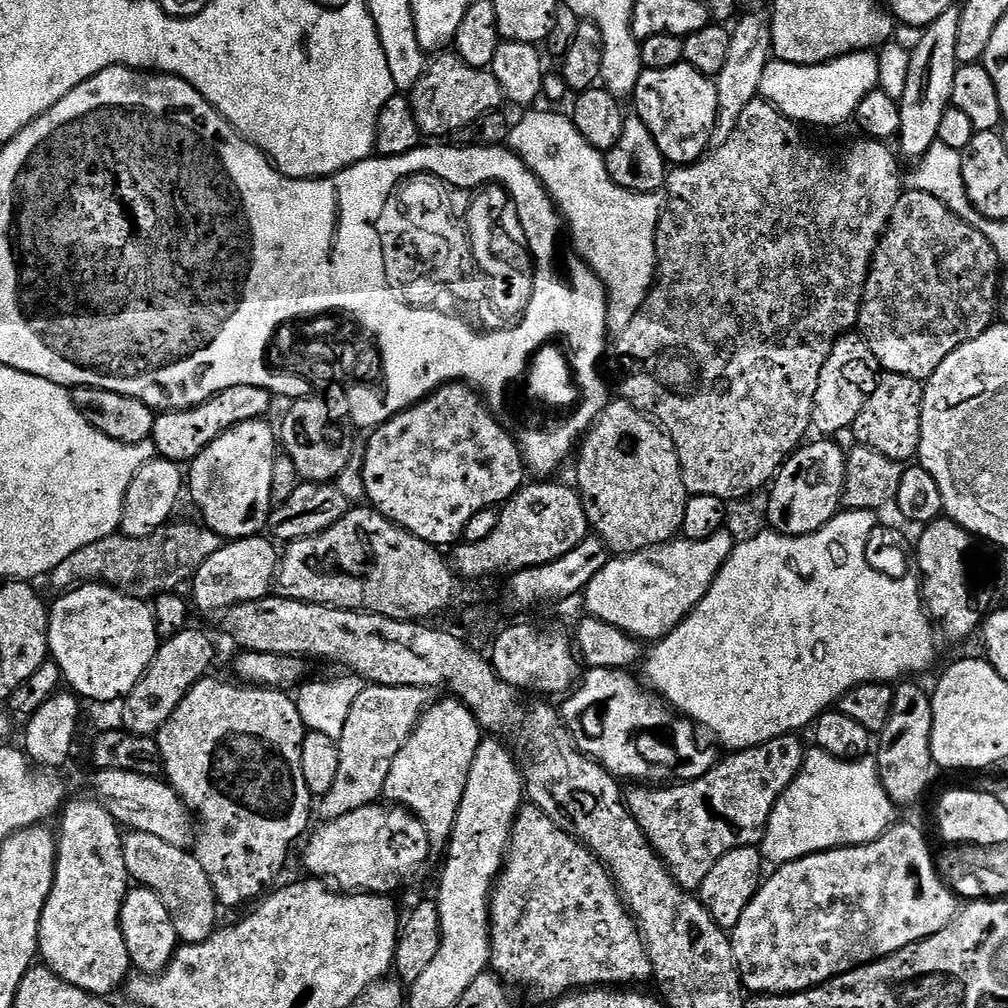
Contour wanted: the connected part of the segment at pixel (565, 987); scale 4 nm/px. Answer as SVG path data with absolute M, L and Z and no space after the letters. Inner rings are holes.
M528 802L520 809L516 815L516 821L512 827L512 840L508 843L508 855L504 858L504 866L500 870L492 886L490 897L490 919L492 922L492 958L490 961L491 971L495 972L501 980L509 985L521 984L524 988L529 988L536 996L541 996L545 1002L560 999L577 990L591 990L601 986L640 986L643 980L651 981L652 963L648 957L648 951L644 945L644 940L640 937L640 928L636 925L636 919L632 917L624 901L620 899L619 892L616 891L616 884L612 881L612 875L608 869L600 863L588 847L581 844L575 836L566 834L546 814L535 804Z

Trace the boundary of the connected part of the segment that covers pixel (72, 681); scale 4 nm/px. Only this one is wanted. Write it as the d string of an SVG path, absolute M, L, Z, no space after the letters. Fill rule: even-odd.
M82 584L55 598L56 605L51 605L48 614L48 651L60 668L63 683L85 701L97 700L100 704L123 701L138 686L162 643L156 635L151 607L141 597L106 584Z

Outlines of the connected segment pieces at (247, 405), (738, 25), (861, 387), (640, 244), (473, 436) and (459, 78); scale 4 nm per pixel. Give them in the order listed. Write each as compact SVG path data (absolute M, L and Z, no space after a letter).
M230 386L217 396L210 397L206 402L195 404L193 408L177 408L164 410L157 415L152 431L152 444L156 448L156 456L162 460L173 460L181 466L195 460L214 438L229 432L242 422L250 422L267 417L268 407L274 403L272 393L258 386Z
M748 14L735 23L731 29L729 53L722 70L715 77L716 89L718 90L719 122L712 135L713 147L724 145L730 138L737 125L742 111L759 95L763 71L770 62L771 57L771 25L769 17L762 14Z
M845 334L837 338L830 350L830 358L826 358L826 366L822 366L822 374L818 378L818 390L814 390L811 422L812 428L822 436L836 436L838 432L851 429L853 422L866 406L870 394L876 388L880 363L874 358L874 350L859 334Z
M528 110L520 121L513 123L508 130L507 147L511 148L517 156L522 158L522 162L530 169L530 171L542 182L542 186L548 192L548 196L556 203L556 207L563 219L566 221L566 228L572 231L572 240L576 243L576 248L580 251L580 256L600 275L600 280L604 283L604 288L608 291L608 321L607 327L613 333L619 334L626 330L626 326L630 326L630 318L634 318L634 314L638 314L638 310L642 306L642 302L646 302L649 290L652 289L652 283L656 281L656 231L658 230L658 222L660 215L664 209L666 199L663 191L659 192L631 192L622 186L618 186L610 178L608 173L608 162L605 153L598 151L594 146L590 146L590 142L586 142L586 138L582 138L582 134L578 134L578 130L574 126L574 122L560 110L548 110L552 112L532 112L536 110Z
M463 382L445 384L436 389L431 396L390 418L369 436L372 437L364 448L364 495L367 503L387 520L393 520L399 528L412 532L428 544L455 545L479 512L495 509L511 500L526 480L524 455L520 453L515 438L500 423L487 400Z
M440 54L425 67L418 82L407 93L414 118L418 118L421 133L428 138L448 138L462 126L482 118L482 114L499 109L505 103L504 92L486 68L475 68L462 62L455 54Z

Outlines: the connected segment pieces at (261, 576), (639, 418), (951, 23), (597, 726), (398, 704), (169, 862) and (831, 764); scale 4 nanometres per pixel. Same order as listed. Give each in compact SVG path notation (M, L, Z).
M264 534L230 540L221 545L217 552L212 552L205 560L203 557L199 561L190 581L191 603L195 607L197 604L204 612L220 614L224 609L232 608L235 604L254 602L269 595L276 578L276 570L280 566L281 553L278 548L276 552L277 545Z
M609 399L585 433L576 458L579 460L574 482L586 510L588 525L613 553L641 552L659 544L668 544L681 535L680 527L690 493L682 482L676 447L656 421L649 420L628 400Z
M959 7L946 10L927 28L919 33L920 41L908 60L908 73L904 76L904 93L899 93L898 103L902 114L902 126L898 137L898 152L905 161L921 160L938 142L938 125L946 110L952 107L954 94L954 74L957 70L956 50L958 48Z
M588 668L578 687L567 697L569 700L564 705L559 705L558 711L564 725L569 732L578 734L580 751L591 760L597 760L606 771L624 782L636 780L632 782L643 782L652 786L657 783L656 772L660 776L673 776L671 779L676 782L702 778L702 774L709 772L718 763L717 749L703 748L696 737L697 725L673 711L639 679L636 681L632 674L631 671L618 668Z
M368 684L354 706L350 706L350 718L346 718L346 727L339 740L340 757L338 758L338 775L334 778L334 786L323 796L318 804L318 812L324 815L325 821L342 818L342 814L350 814L367 804L375 804L384 795L386 774L390 774L390 762L394 762L394 754L402 750L402 746L416 729L420 715L430 703L429 693L423 688L399 688L398 686L382 686Z
M129 831L124 836L124 857L129 877L137 885L149 888L170 910L170 922L174 922L177 941L186 944L197 944L210 938L217 931L216 895L210 886L210 878L206 878L206 870L201 866L199 858L189 849L170 846L170 842L162 842L162 838L154 838L154 834Z
M812 750L805 755L794 782L778 798L764 831L764 841L758 847L772 866L831 848L857 848L888 831L897 819L896 812L897 805L882 786L875 759L839 760Z

